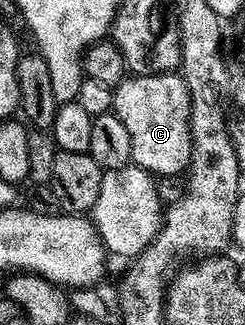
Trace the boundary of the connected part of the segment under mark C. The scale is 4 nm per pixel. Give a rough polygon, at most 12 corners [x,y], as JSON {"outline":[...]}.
{"outline":[[181,73],[135,74],[112,113],[133,165],[178,176],[190,165]]}

